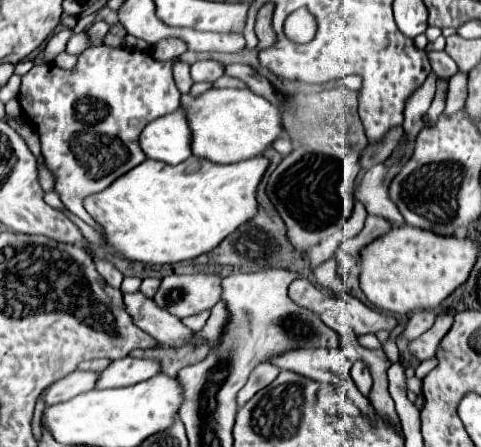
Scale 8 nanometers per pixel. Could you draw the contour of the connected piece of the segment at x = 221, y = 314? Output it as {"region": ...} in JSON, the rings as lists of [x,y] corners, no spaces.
{"region":[[[220,301],[220,303],[216,303],[216,305],[212,307],[212,315],[210,315],[208,323],[206,323],[204,329],[202,329],[202,331],[204,331],[204,339],[218,339],[222,327],[224,327],[224,323],[226,323],[226,319],[228,319],[226,307],[224,307],[224,303]]]}

